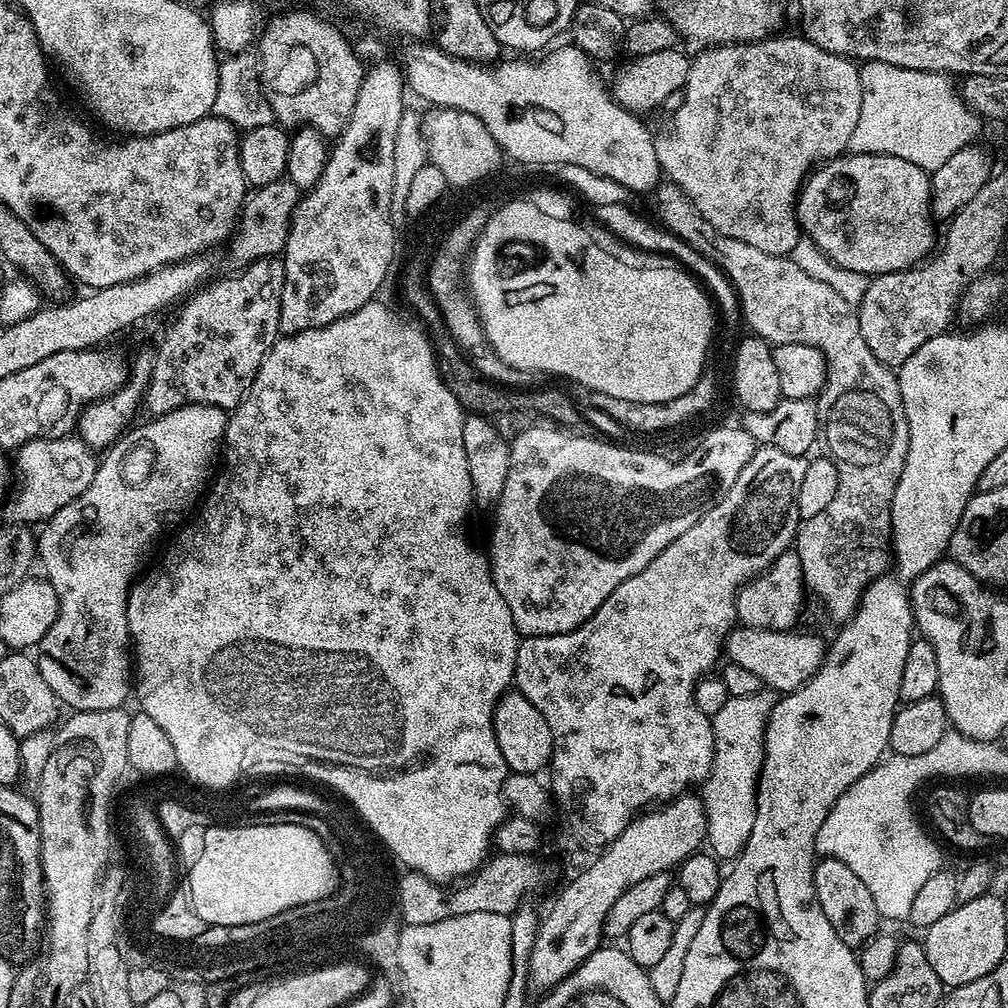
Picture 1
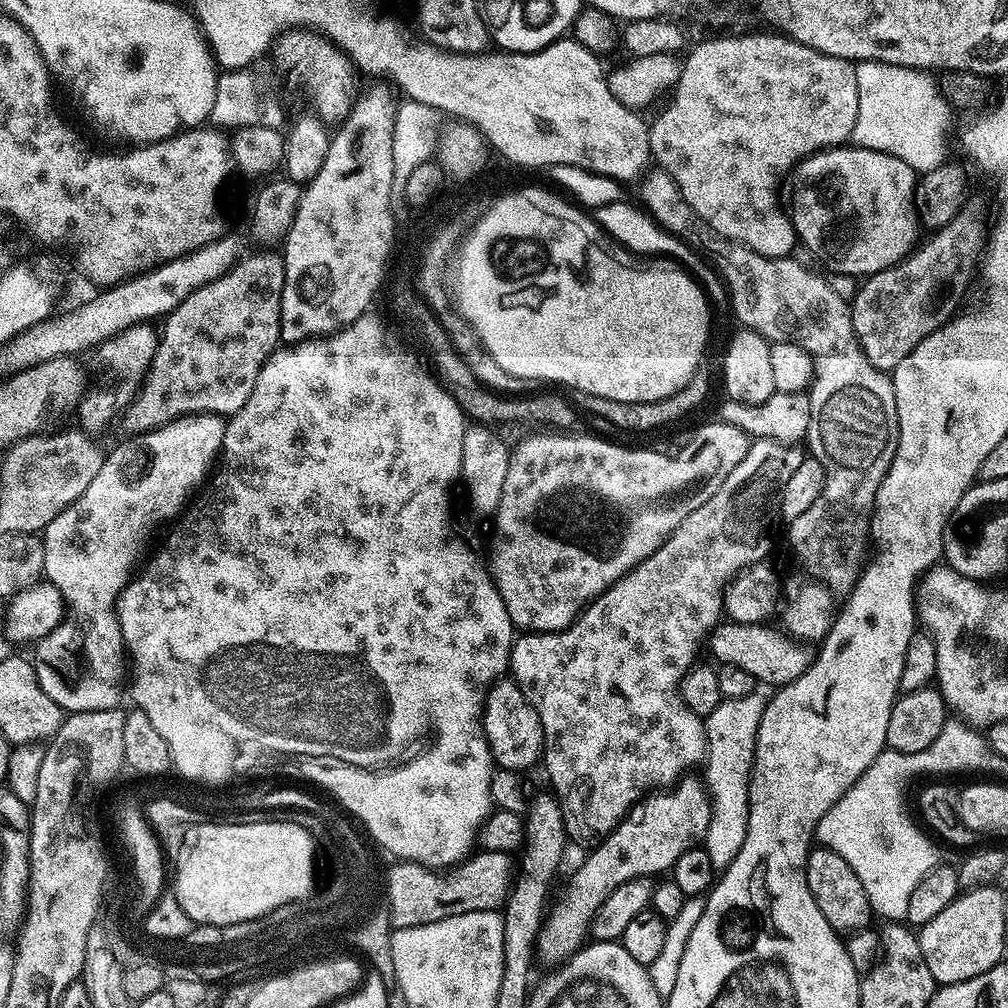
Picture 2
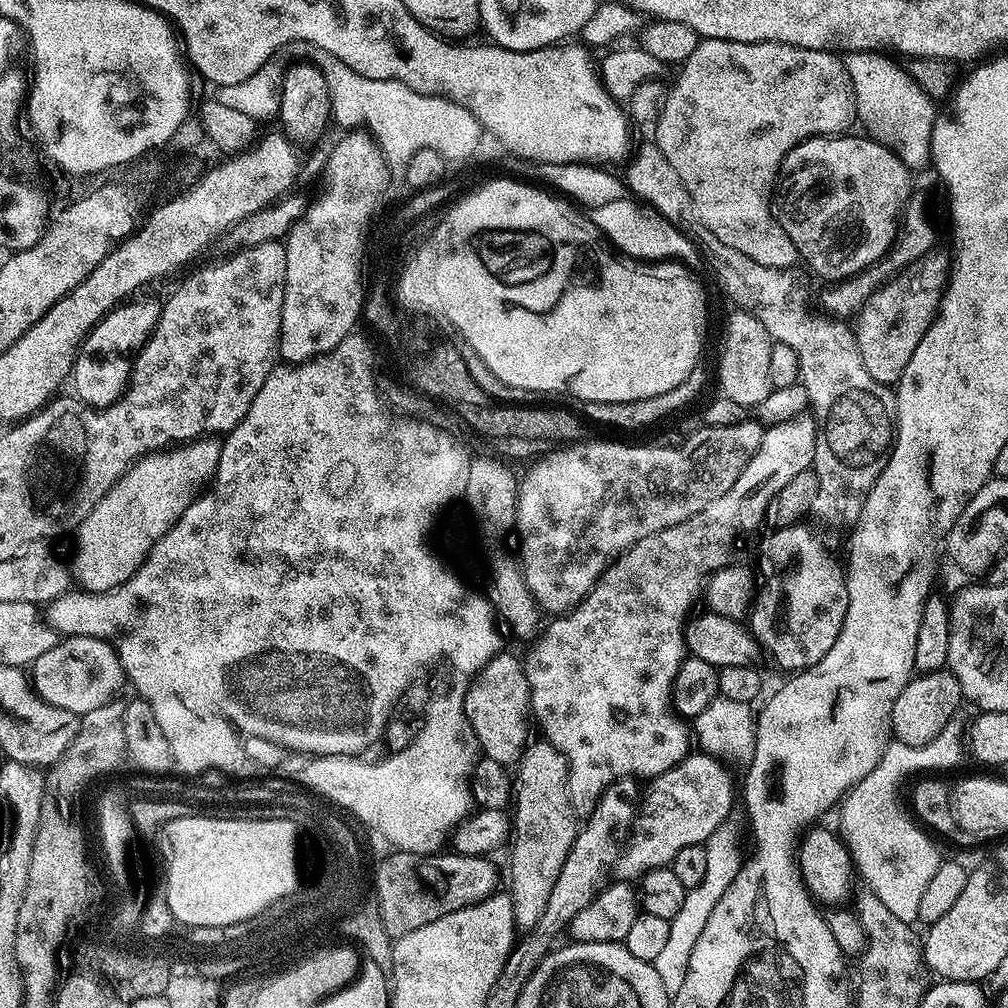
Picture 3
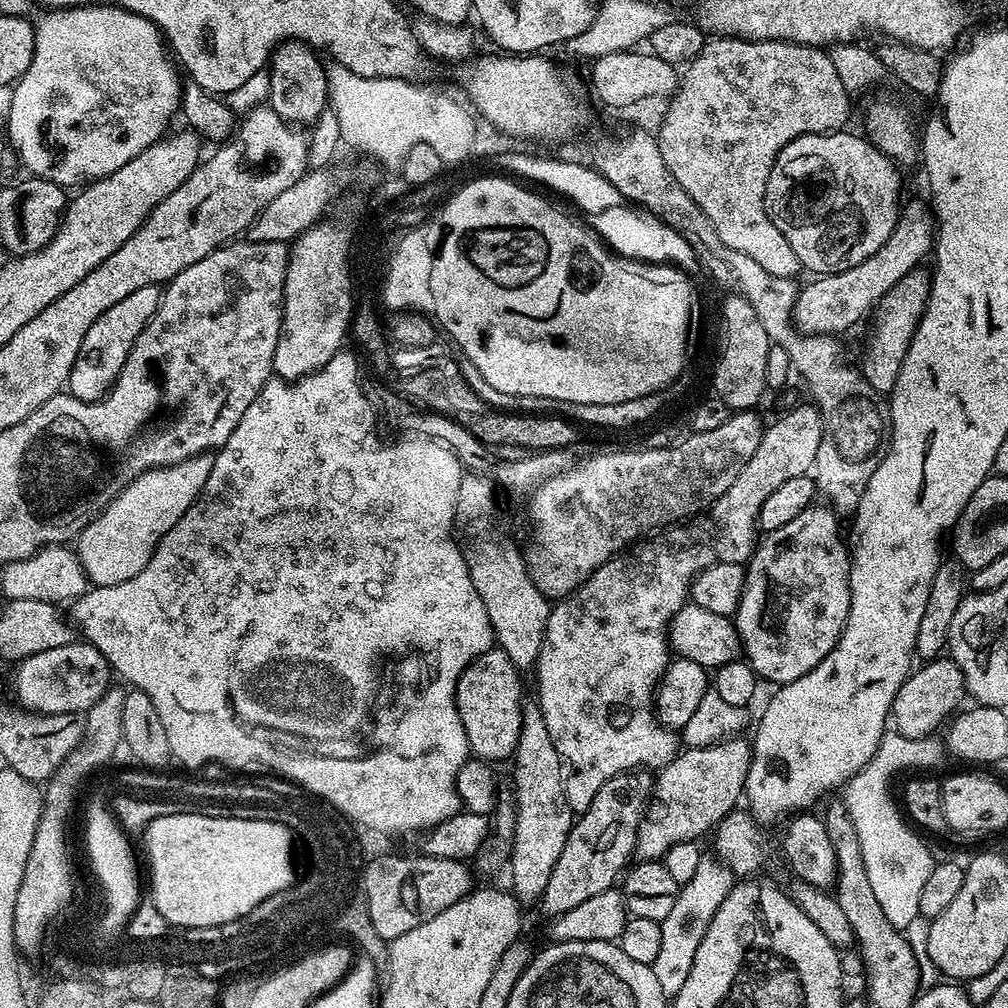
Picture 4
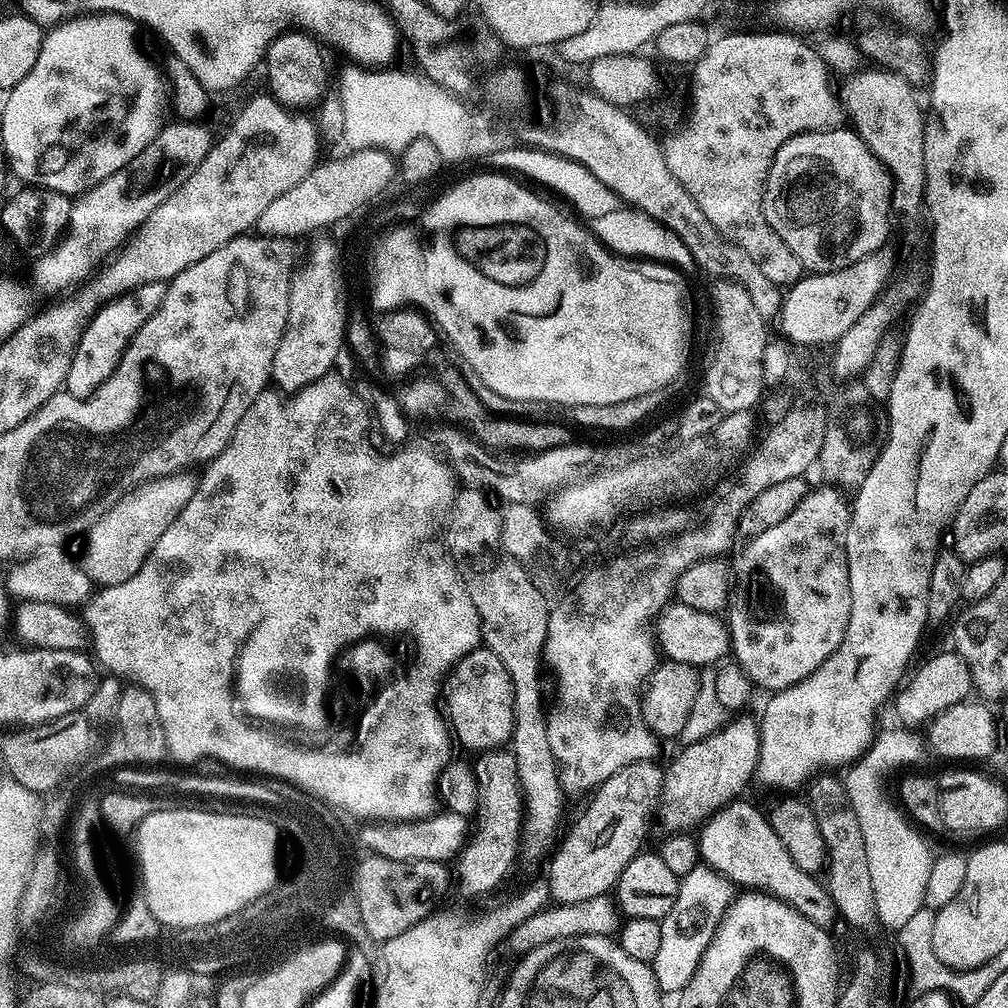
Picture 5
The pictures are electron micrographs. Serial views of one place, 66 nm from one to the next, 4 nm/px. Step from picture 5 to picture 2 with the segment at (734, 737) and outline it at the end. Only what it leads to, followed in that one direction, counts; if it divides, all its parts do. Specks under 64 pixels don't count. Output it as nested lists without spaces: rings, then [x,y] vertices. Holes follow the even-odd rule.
[[[696,774],[685,775],[667,790],[657,790],[638,800],[627,816],[617,824],[615,830],[608,833],[591,849],[593,852],[581,862],[580,869],[572,878],[572,885],[568,888],[568,897],[565,898],[564,905],[553,916],[551,913],[541,929],[541,938],[538,942],[540,956],[556,960],[552,962],[563,962],[579,952],[589,939],[592,918],[598,906],[602,906],[602,902],[606,902],[606,898],[610,898],[610,894],[614,894],[614,890],[618,890],[622,882],[630,882],[639,876],[659,877],[667,873],[674,866],[674,862],[678,862],[678,858],[686,854],[686,850],[703,845],[704,835],[712,817],[712,797],[707,783],[699,775],[697,777],[692,775]]]

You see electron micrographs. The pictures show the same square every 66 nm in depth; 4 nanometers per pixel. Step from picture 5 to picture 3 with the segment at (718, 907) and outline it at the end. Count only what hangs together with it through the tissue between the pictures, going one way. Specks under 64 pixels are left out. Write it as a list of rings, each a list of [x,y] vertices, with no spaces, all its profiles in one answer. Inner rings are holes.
[[[725,822],[718,826],[718,830],[710,834],[710,838],[703,846],[706,850],[706,874],[702,877],[702,882],[698,882],[698,886],[685,891],[682,910],[678,910],[678,914],[674,914],[671,920],[670,938],[654,961],[658,970],[658,978],[662,978],[662,986],[666,986],[673,993],[682,990],[682,982],[688,969],[690,954],[694,950],[694,942],[702,938],[702,930],[706,928],[706,918],[710,918],[710,910],[718,906],[718,898],[726,894],[726,890],[740,873],[742,855],[740,856],[740,828],[738,825]]]

